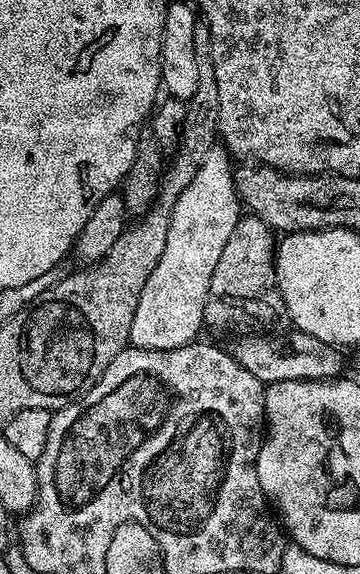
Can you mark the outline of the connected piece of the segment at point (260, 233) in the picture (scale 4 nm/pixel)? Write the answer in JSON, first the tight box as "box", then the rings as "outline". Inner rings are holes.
{"box":[205,215,287,330],"outline":[[[243,215],[220,253],[216,270],[212,270],[206,299],[205,323],[209,327],[211,324],[214,328],[238,328],[249,320],[255,320],[258,324],[267,324],[270,327],[267,329],[278,330],[287,323],[286,303],[278,293],[274,277],[275,251],[276,236],[271,228],[259,216]]]}

